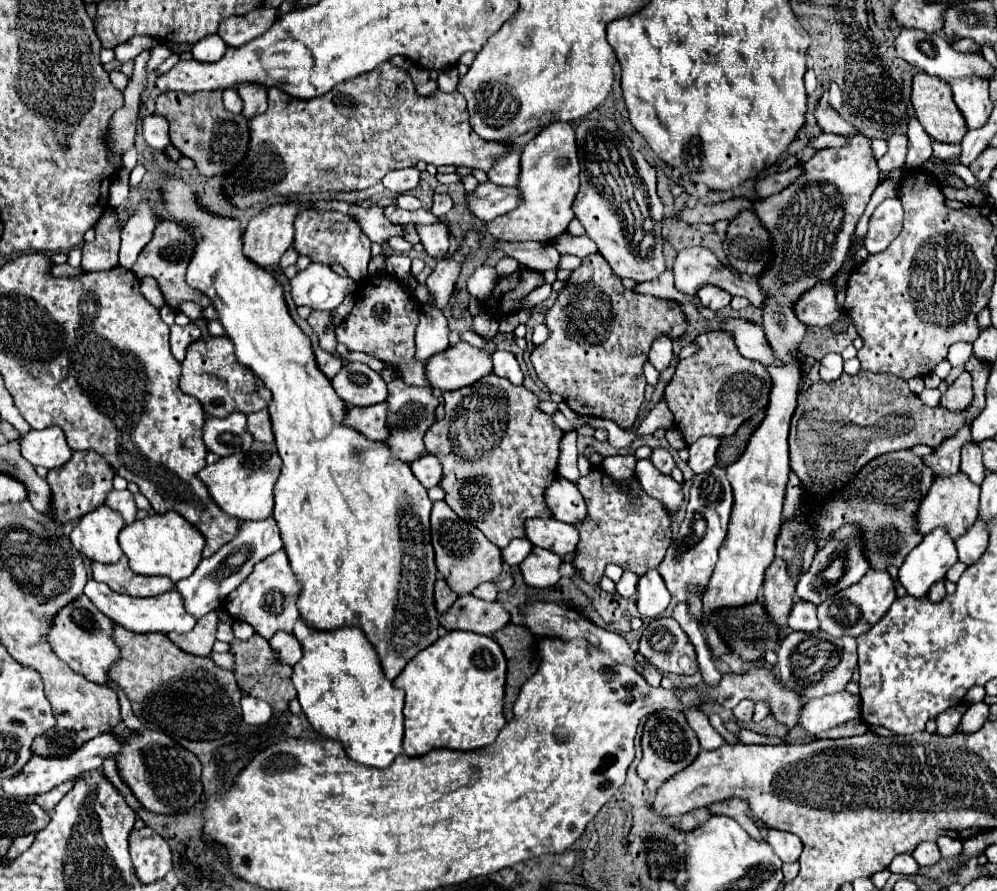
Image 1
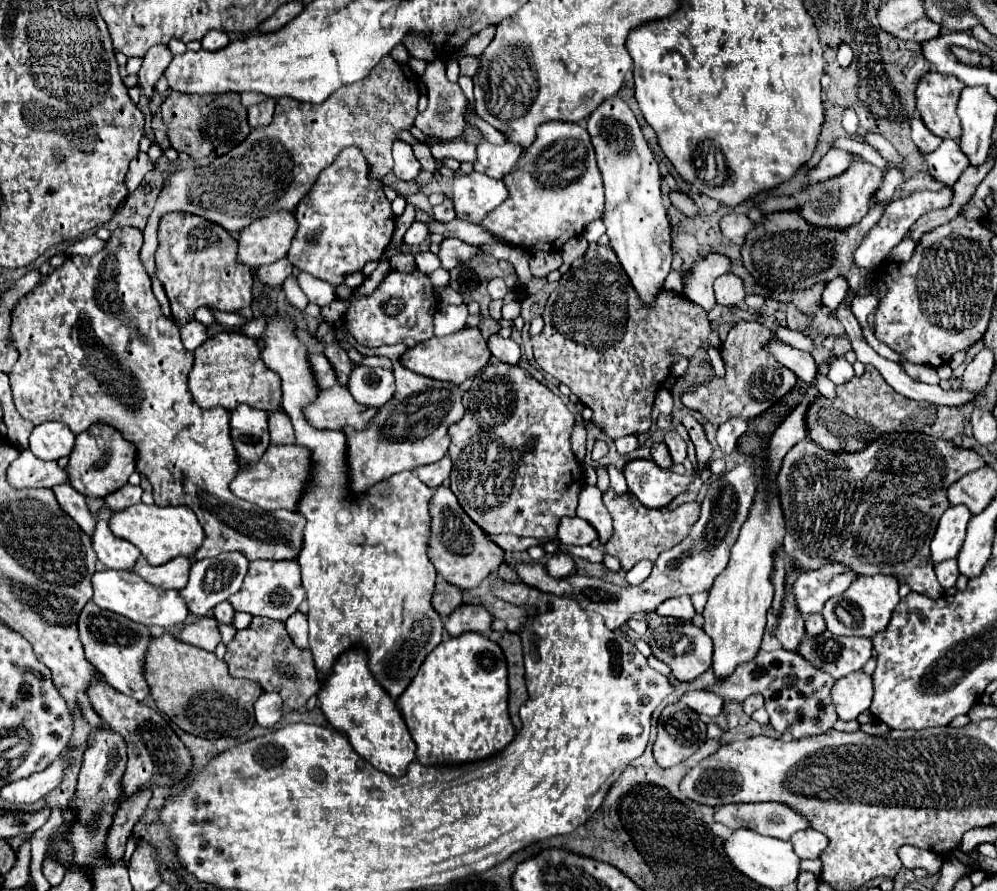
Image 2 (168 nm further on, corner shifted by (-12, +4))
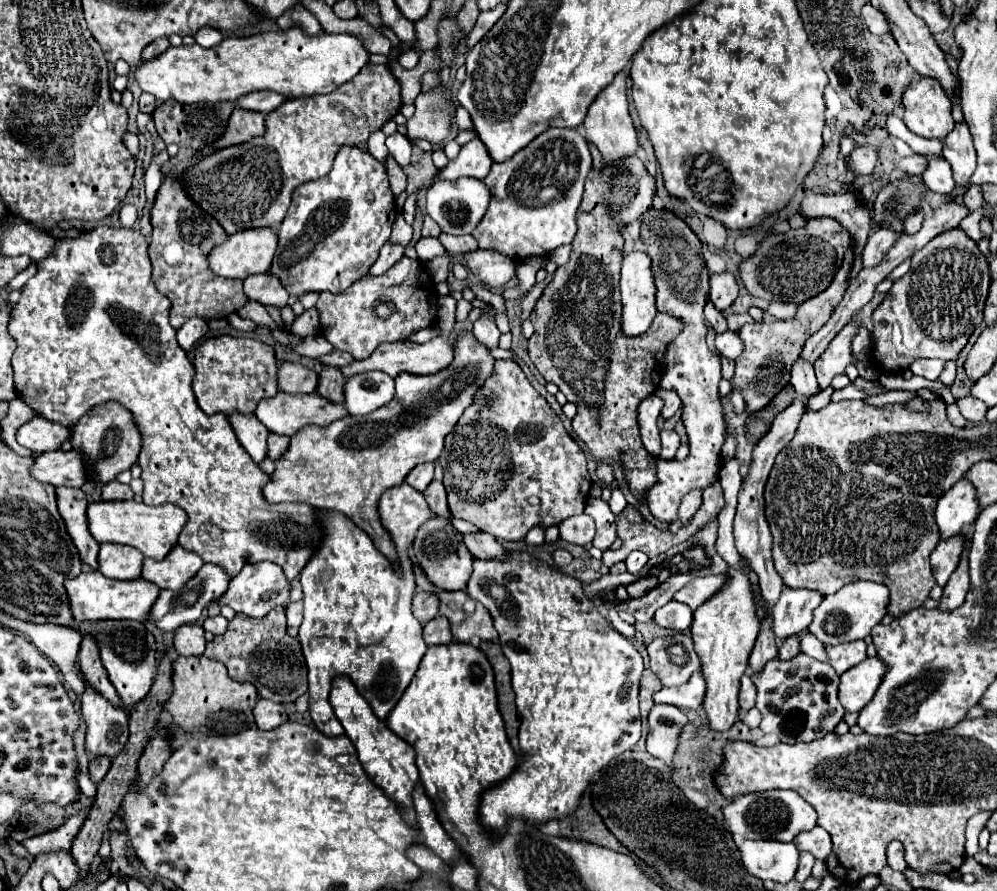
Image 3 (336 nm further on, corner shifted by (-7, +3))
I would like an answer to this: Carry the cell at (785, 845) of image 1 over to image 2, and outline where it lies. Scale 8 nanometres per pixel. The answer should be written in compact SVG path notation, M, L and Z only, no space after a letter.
M803 829L791 837L791 843L797 857L817 859L819 853L827 847L827 837L823 833L817 833L815 829Z

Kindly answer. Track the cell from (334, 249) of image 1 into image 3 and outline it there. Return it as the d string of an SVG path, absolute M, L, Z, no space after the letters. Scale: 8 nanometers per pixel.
M342 146L336 154L334 168L326 178L318 182L302 184L294 190L292 204L284 222L278 228L278 246L274 254L274 262L270 266L270 274L276 276L290 296L302 296L306 292L344 292L356 280L364 278L370 266L376 262L380 248L390 238L392 224L396 220L396 202L388 184L388 176L384 166L370 156L364 148L358 146Z

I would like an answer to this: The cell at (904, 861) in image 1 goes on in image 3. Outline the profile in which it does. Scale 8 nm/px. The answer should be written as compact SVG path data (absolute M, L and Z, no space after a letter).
M898 840L890 842L888 848L886 848L886 860L888 860L888 866L892 870L900 870L904 872L906 870L906 862L904 862L904 848Z

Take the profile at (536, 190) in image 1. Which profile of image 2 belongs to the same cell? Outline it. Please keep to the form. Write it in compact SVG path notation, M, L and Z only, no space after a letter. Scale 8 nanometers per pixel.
M563 121L543 123L537 129L535 141L523 151L523 157L519 159L515 173L509 173L503 181L511 191L511 199L507 199L495 211L485 215L481 225L493 235L509 241L511 245L523 247L529 253L559 251L571 237L581 235L587 223L601 219L603 215L603 203L605 203L603 181L599 177L589 133L581 123L563 123Z

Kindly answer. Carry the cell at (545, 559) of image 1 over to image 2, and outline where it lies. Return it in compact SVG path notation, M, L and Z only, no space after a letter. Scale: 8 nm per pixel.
M553 553L551 559L545 563L545 567L551 577L567 577L573 571L575 563L573 557L567 553Z

